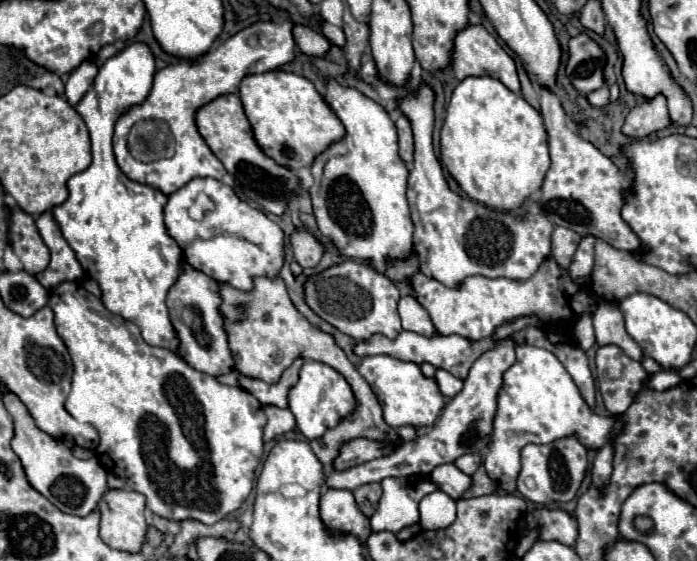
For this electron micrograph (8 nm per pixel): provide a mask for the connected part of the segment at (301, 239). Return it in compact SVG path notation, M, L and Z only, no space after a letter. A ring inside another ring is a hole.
M296 229L290 235L290 241L294 247L294 261L302 269L318 265L322 253L324 253L324 247L320 245L320 241L314 235L310 235L306 229Z

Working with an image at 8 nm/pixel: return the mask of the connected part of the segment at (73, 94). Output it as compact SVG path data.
M92 59L84 61L78 69L72 71L72 75L66 83L66 95L68 95L70 105L76 105L82 99L82 95L92 87L96 75L98 75L98 67Z

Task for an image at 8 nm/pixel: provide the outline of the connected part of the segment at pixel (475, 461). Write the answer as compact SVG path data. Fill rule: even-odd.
M462 455L462 457L458 459L458 469L464 471L466 475L472 475L472 473L478 469L480 463L482 463L480 455Z

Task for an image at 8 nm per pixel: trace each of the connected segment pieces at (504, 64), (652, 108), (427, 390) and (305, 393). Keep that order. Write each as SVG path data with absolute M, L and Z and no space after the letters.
M470 25L464 31L460 31L454 39L454 55L452 55L452 71L458 81L464 81L466 77L494 77L502 81L512 93L520 93L520 79L516 71L516 61L500 47L500 43L478 25Z
M658 95L652 101L640 101L626 117L622 133L626 137L648 137L654 131L660 131L664 127L670 125L668 119L668 107L666 107L666 99L664 95Z
M370 355L362 359L358 371L378 397L384 411L384 421L392 427L432 427L446 405L436 379L422 375L420 367L412 361L402 361L392 355Z
M306 361L302 365L300 381L288 391L288 403L290 403L290 411L296 417L298 429L308 439L322 437L326 429L336 427L342 419L350 417L356 409L356 399L348 381L336 369L320 361Z

